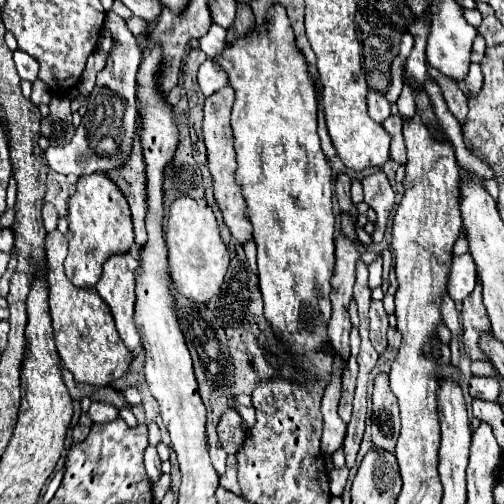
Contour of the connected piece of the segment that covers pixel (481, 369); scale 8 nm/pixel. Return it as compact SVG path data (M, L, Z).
M476 360L476 362L472 362L472 374L474 376L496 376L496 368L486 360L484 362Z

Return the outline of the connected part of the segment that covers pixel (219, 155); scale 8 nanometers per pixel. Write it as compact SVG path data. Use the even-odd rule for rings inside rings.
M224 86L214 96L206 98L204 104L204 124L202 124L202 138L206 144L206 158L208 158L208 170L212 174L214 182L214 198L222 210L224 224L228 226L234 240L238 240L242 246L252 238L252 224L244 216L244 198L240 196L240 186L234 180L236 170L236 152L232 148L232 128L230 128L230 108L234 104L234 92L230 86Z

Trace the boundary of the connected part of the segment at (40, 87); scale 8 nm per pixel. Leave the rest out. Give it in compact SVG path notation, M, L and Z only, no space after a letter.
M43 82L33 83L32 93L30 96L30 101L35 106L41 104L49 104L52 98L50 90L47 89L47 86Z

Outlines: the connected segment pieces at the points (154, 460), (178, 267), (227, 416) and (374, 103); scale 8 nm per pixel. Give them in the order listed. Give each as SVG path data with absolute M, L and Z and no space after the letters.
M148 446L146 452L144 452L144 464L146 464L146 474L150 478L150 482L154 484L158 478L160 478L160 458L158 458L158 452L154 446Z
M188 196L176 198L168 212L166 246L168 246L170 280L178 294L186 296L192 302L208 302L212 296L216 296L220 292L230 256L220 238L220 228L218 228L216 216L208 206L196 202Z
M228 408L220 416L220 422L218 422L218 440L220 440L222 448L228 454L236 454L238 448L242 446L242 442L244 442L244 434L246 432L240 428L240 424L242 424L242 418L232 408Z
M374 90L368 92L368 112L370 112L370 118L378 124L382 124L390 116L390 104L384 98L384 94Z

